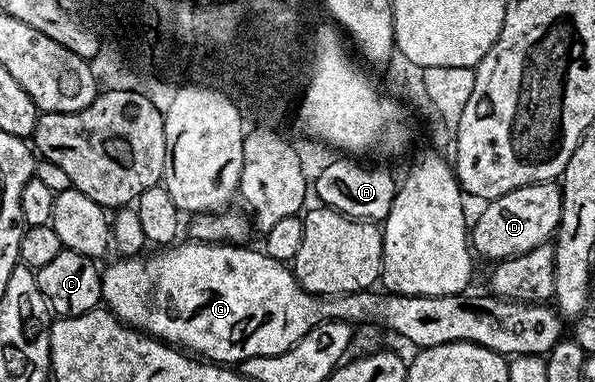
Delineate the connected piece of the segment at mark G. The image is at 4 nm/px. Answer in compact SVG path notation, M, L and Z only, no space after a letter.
M186 240L183 246L171 245L158 252L155 258L145 256L119 257L102 270L102 302L119 322L142 331L175 348L193 352L214 364L241 364L256 356L276 356L301 340L312 328L322 322L375 322L395 330L407 338L414 348L471 342L480 344L503 356L536 354L545 356L564 337L563 315L553 305L540 302L510 302L495 298L489 292L454 295L402 295L387 292L374 294L373 289L355 294L310 294L294 278L289 265L272 260L261 249L249 250L246 244L223 244Z

